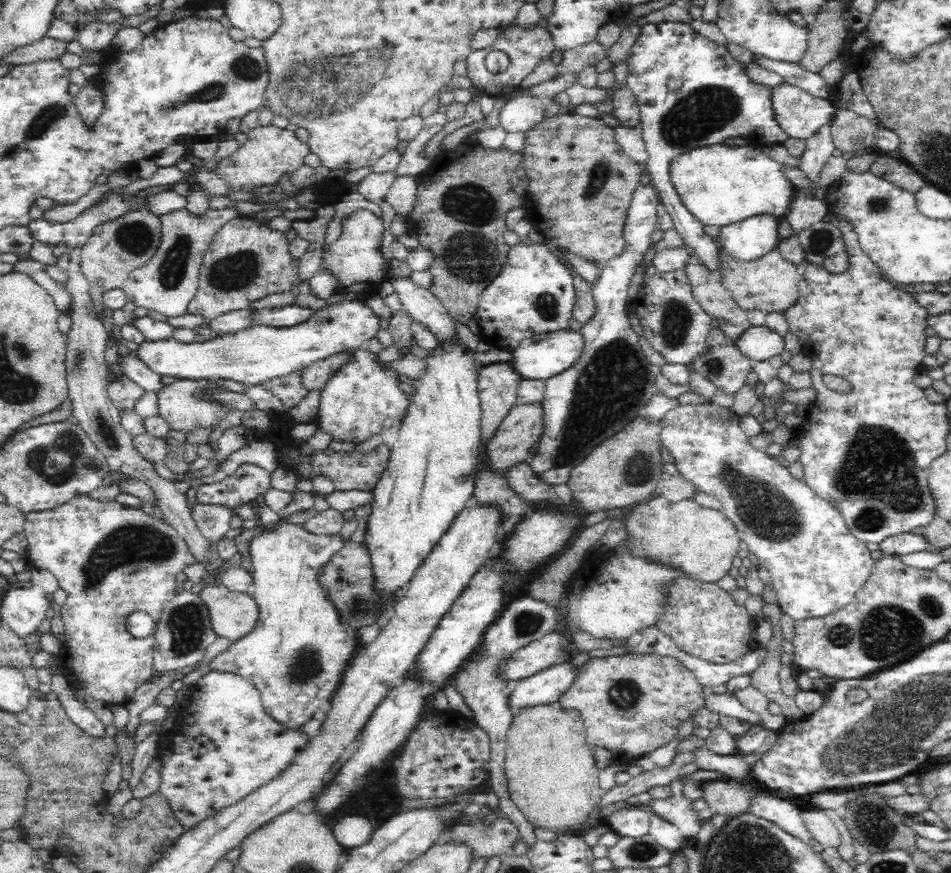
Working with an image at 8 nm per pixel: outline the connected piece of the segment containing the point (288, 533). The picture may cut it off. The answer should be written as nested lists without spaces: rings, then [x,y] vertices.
[[[281,518],[272,526],[273,530],[264,531],[249,543],[249,556],[254,567],[254,599],[258,603],[258,622],[246,636],[230,645],[224,652],[212,658],[206,666],[193,669],[182,679],[183,688],[190,688],[206,674],[218,671],[222,674],[234,674],[252,684],[262,701],[262,709],[283,729],[298,731],[314,716],[314,712],[324,709],[331,701],[334,692],[350,659],[355,655],[354,636],[340,622],[336,610],[325,599],[323,590],[317,583],[318,569],[330,560],[330,557],[342,542],[337,535],[318,536],[301,529],[301,525],[292,524]]]

